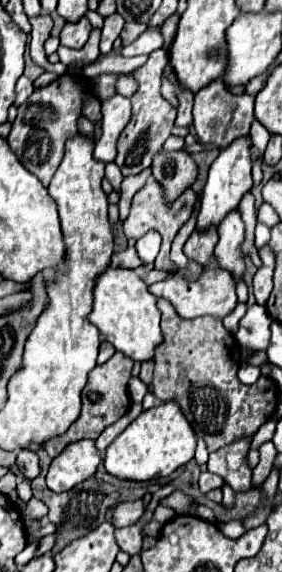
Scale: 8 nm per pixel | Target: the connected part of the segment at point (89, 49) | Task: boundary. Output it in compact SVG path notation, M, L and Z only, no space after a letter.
M92 30L88 42L80 48L80 50L72 50L72 48L66 48L66 46L60 46L58 48L58 56L60 56L60 62L68 68L76 68L76 70L82 70L84 66L92 64L100 52L98 52L98 42L100 42L100 30Z

